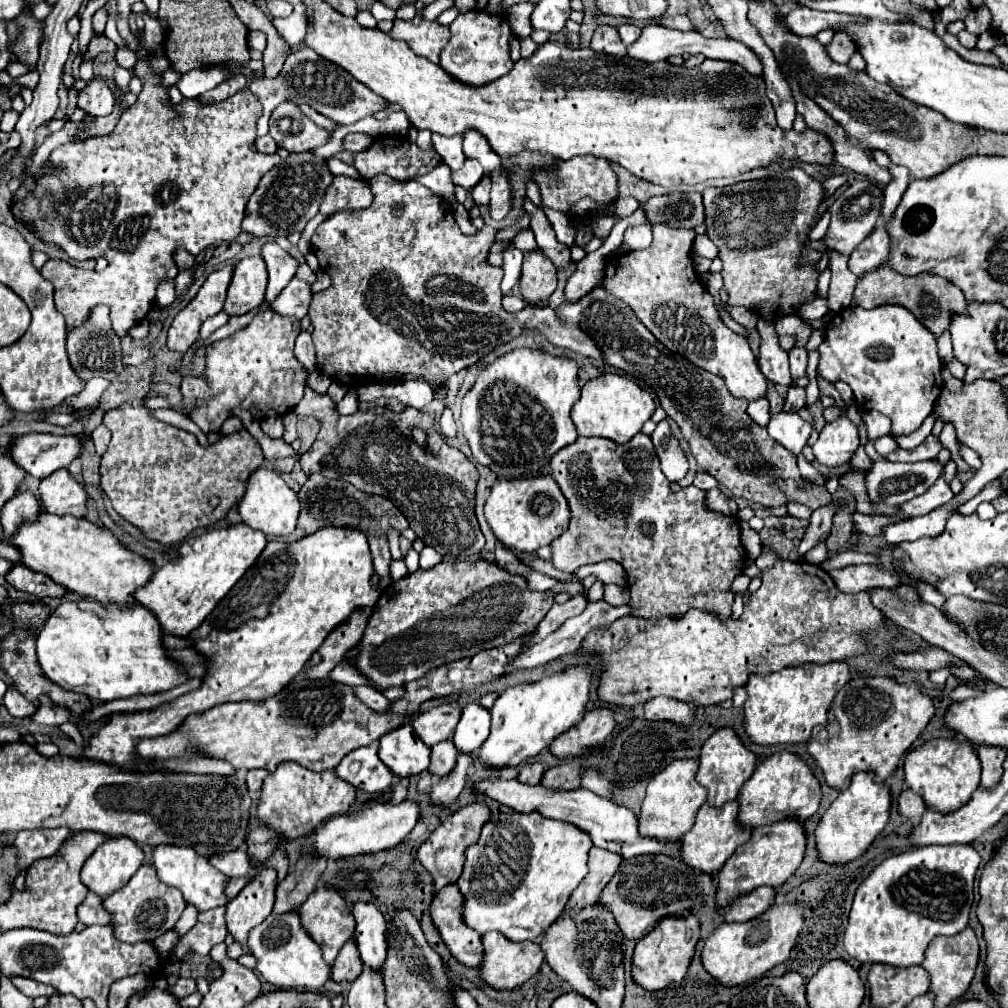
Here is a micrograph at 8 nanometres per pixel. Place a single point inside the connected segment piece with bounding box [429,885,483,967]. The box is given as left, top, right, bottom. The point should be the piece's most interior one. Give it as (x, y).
(465, 944)

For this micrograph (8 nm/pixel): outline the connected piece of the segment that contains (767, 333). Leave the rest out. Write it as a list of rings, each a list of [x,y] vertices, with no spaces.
[[[759,317],[757,319],[757,331],[761,335],[759,359],[757,359],[759,369],[775,385],[787,385],[789,387],[791,385],[789,359],[787,359],[787,351],[783,351],[779,345],[779,335],[775,331],[775,323]]]

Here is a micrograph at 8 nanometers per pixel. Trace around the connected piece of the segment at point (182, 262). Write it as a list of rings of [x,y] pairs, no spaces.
[[[182,247],[174,252],[173,258],[179,269],[189,269],[189,267],[193,267],[193,263],[195,263],[195,257],[189,255]]]

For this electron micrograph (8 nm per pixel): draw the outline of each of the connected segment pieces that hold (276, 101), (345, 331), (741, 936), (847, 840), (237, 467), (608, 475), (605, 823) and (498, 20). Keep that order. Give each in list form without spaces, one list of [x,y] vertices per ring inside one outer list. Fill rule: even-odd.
[[[301,47],[295,49],[287,61],[285,61],[285,69],[281,71],[279,77],[275,79],[255,79],[249,83],[249,91],[261,101],[263,105],[263,121],[269,119],[271,111],[281,105],[283,101],[301,101],[311,105],[317,113],[329,117],[331,121],[339,123],[339,125],[349,125],[359,121],[361,117],[373,115],[381,109],[387,107],[387,101],[383,97],[379,97],[377,93],[373,93],[367,85],[359,83],[355,77],[351,77],[345,69],[341,69],[339,65],[319,57],[313,49],[309,47]]]
[[[377,175],[371,179],[371,189],[373,189],[373,205],[369,209],[357,209],[357,211],[345,211],[345,213],[333,213],[327,221],[323,221],[311,243],[313,243],[313,249],[321,261],[321,267],[325,271],[331,273],[331,279],[333,279],[333,285],[331,289],[323,289],[319,293],[313,295],[313,305],[309,309],[309,315],[311,315],[311,325],[313,325],[313,343],[317,347],[317,369],[325,375],[329,375],[333,381],[341,381],[343,385],[351,387],[351,385],[357,385],[357,383],[367,383],[367,381],[403,381],[403,379],[423,379],[425,383],[429,383],[433,389],[441,387],[453,373],[461,371],[461,369],[467,369],[471,365],[475,365],[483,355],[487,355],[489,351],[493,351],[495,347],[515,339],[517,335],[521,335],[525,329],[537,329],[543,337],[547,337],[553,345],[557,347],[567,347],[583,357],[589,357],[589,359],[603,359],[603,353],[601,349],[597,349],[597,343],[585,335],[585,331],[577,329],[577,325],[569,325],[565,321],[561,321],[555,313],[555,309],[551,307],[535,307],[535,305],[527,305],[525,309],[521,309],[519,313],[507,313],[503,307],[501,307],[501,289],[499,289],[499,283],[503,279],[503,269],[501,267],[491,267],[489,261],[487,261],[487,255],[489,255],[489,249],[491,249],[491,243],[493,243],[493,237],[495,237],[495,229],[485,225],[481,231],[473,233],[473,235],[465,235],[461,233],[459,225],[455,223],[453,219],[453,211],[451,211],[451,205],[435,195],[429,187],[423,187],[421,183],[417,181],[405,181],[405,183],[399,183],[387,175]],[[397,205],[403,205],[403,215],[395,217],[395,207]]]
[[[797,903],[773,905],[769,911],[747,923],[721,923],[707,937],[701,953],[701,963],[713,979],[721,981],[721,985],[737,987],[751,979],[763,977],[775,965],[783,963],[789,957],[801,927],[803,927],[803,909]]]
[[[873,773],[853,775],[849,789],[839,793],[839,797],[831,803],[831,807],[825,811],[815,829],[815,845],[821,861],[837,865],[861,857],[887,825],[889,807],[891,807],[889,789],[885,785],[877,785],[873,781]]]
[[[137,397],[107,411],[103,423],[111,429],[113,439],[107,453],[101,457],[101,487],[111,499],[113,509],[125,521],[139,527],[147,539],[163,545],[181,543],[191,531],[221,521],[241,499],[241,493],[245,493],[245,481],[249,481],[249,473],[253,473],[253,469],[259,469],[265,461],[259,443],[245,429],[235,437],[225,437],[223,457],[219,457],[221,449],[217,445],[203,449],[193,433],[155,419],[143,405],[143,399]]]
[[[637,433],[625,445],[617,445],[609,439],[577,437],[573,445],[567,445],[561,453],[553,455],[551,471],[571,509],[569,529],[551,545],[551,563],[555,569],[571,573],[583,565],[613,559],[621,563],[627,573],[631,615],[641,619],[661,619],[683,617],[689,609],[701,609],[727,621],[735,599],[731,583],[743,571],[745,563],[739,521],[723,513],[707,511],[703,505],[705,491],[693,485],[673,493],[667,477],[659,469],[657,453],[647,435]]]
[[[585,769],[581,773],[581,787],[573,789],[573,791],[553,791],[553,789],[543,789],[541,785],[525,785],[517,779],[505,781],[505,779],[497,777],[497,779],[477,781],[473,785],[473,793],[475,795],[487,795],[489,799],[493,799],[505,807],[511,807],[519,813],[535,813],[537,811],[543,817],[573,823],[575,827],[585,829],[585,833],[589,833],[595,847],[617,853],[625,859],[645,855],[645,853],[667,853],[671,849],[679,849],[681,843],[667,843],[667,841],[659,841],[659,839],[641,837],[639,829],[637,829],[637,817],[633,815],[633,811],[605,799],[611,795],[611,785],[599,771]],[[581,787],[585,787],[585,789],[581,789]]]
[[[469,11],[469,13],[461,13],[451,23],[449,29],[451,29],[451,41],[441,51],[439,65],[453,79],[457,79],[465,85],[481,87],[511,71],[513,63],[509,57],[509,39],[511,39],[513,31],[505,17],[487,15],[485,11]]]

